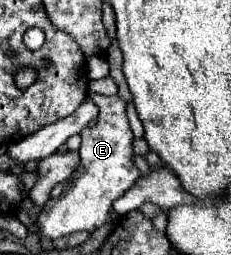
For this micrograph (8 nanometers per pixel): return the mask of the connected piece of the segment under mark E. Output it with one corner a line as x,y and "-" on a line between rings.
90,95
100,109
98,123
82,129
80,145
80,171
70,177
58,197
50,197
38,215
38,225
44,237
58,239
74,231
96,231
108,221
112,203
122,197
138,179
140,171
134,165
134,135
126,117
126,101
120,95
104,97

